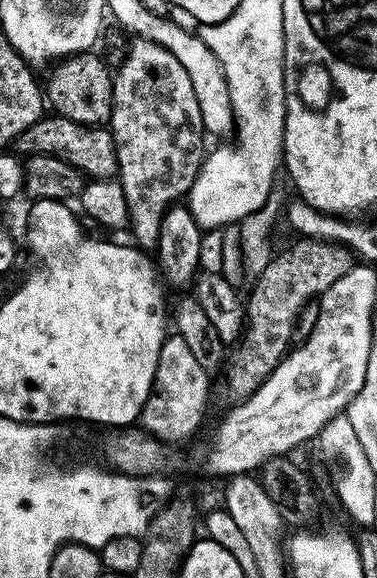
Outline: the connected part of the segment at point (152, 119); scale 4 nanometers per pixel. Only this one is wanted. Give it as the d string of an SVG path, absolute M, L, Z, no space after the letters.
M133 38L129 42L128 50L122 64L115 72L112 81L112 118L110 120L110 132L113 144L116 147L117 172L119 183L125 193L125 201L128 206L128 223L134 238L135 246L141 249L155 248L160 241L160 222L164 216L164 212L173 206L177 201L183 200L187 196L188 190L194 185L194 181L200 172L200 165L204 161L206 154L206 146L204 147L204 138L206 132L204 122L202 121L202 109L198 109L198 97L194 97L194 85L190 85L190 76L186 74L186 69L182 69L182 64L178 62L178 57L174 57L174 53L170 53L166 49L162 49L160 45L149 39Z

